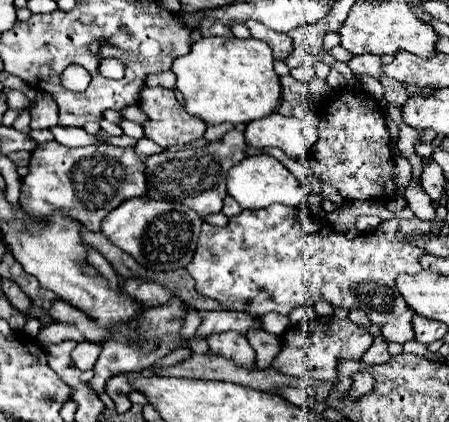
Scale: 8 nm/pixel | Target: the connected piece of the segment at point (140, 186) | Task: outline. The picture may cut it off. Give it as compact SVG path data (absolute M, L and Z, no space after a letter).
M58 141L42 143L34 149L28 165L28 175L22 179L20 205L26 213L36 217L50 217L56 211L64 211L68 217L76 219L90 231L100 231L100 221L122 201L140 197L146 193L144 177L144 155L138 155L134 147L112 147L106 143L88 147L64 147Z

